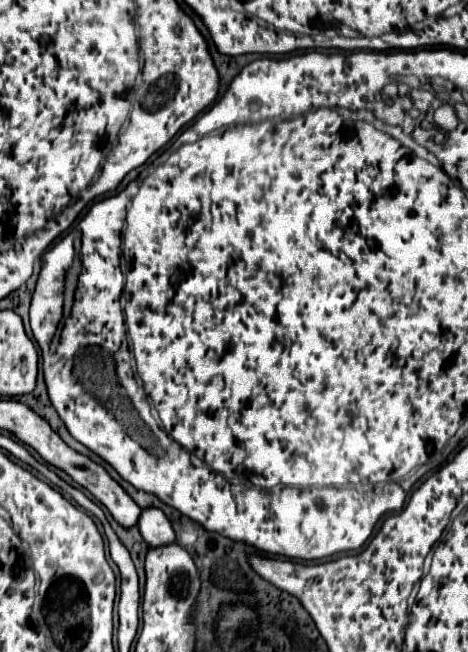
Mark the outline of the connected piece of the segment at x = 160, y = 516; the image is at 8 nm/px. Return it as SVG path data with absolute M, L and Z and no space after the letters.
M158 507L142 509L138 519L138 529L150 547L156 547L160 543L172 543L176 539L168 517Z

